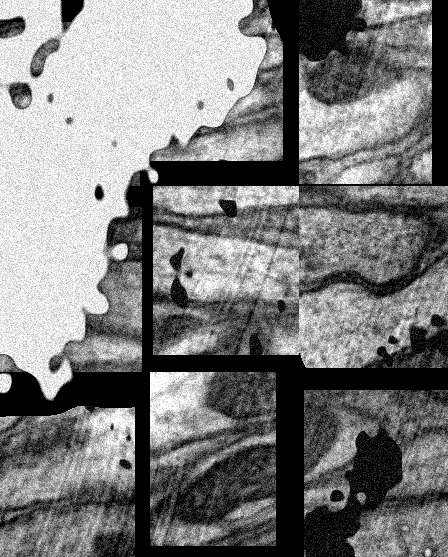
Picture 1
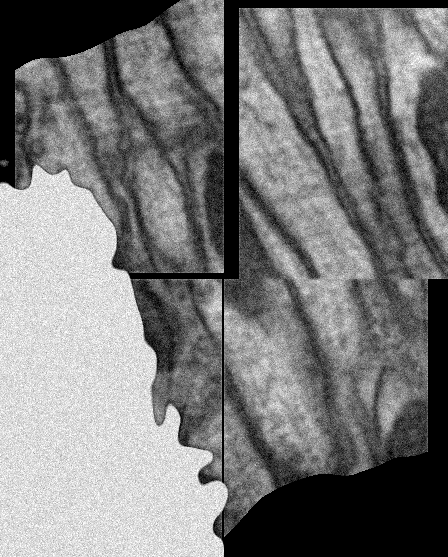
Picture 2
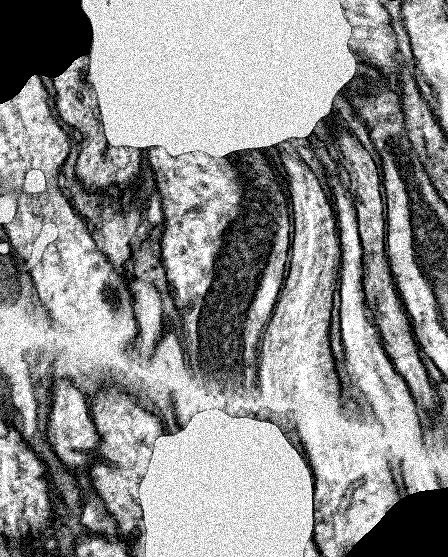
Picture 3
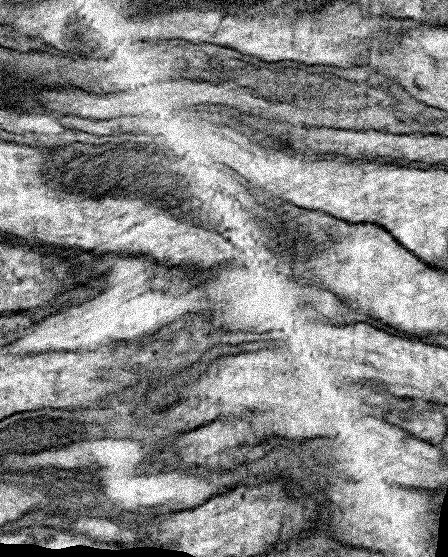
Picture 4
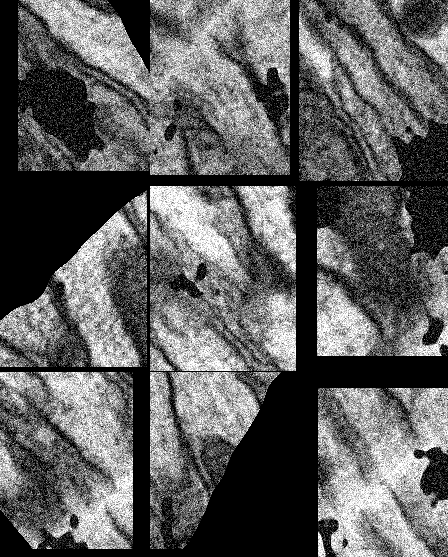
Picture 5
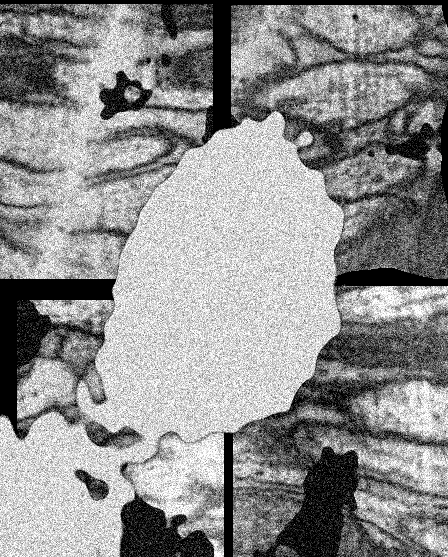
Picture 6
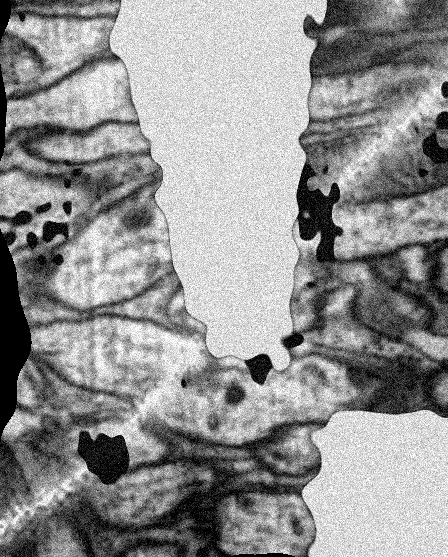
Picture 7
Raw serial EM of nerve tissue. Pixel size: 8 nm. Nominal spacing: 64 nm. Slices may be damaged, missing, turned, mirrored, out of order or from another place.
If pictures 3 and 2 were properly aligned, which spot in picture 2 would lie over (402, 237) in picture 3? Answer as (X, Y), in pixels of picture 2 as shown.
(445, 229)

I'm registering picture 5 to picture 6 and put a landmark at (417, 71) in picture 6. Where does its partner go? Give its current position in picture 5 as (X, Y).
(269, 133)

